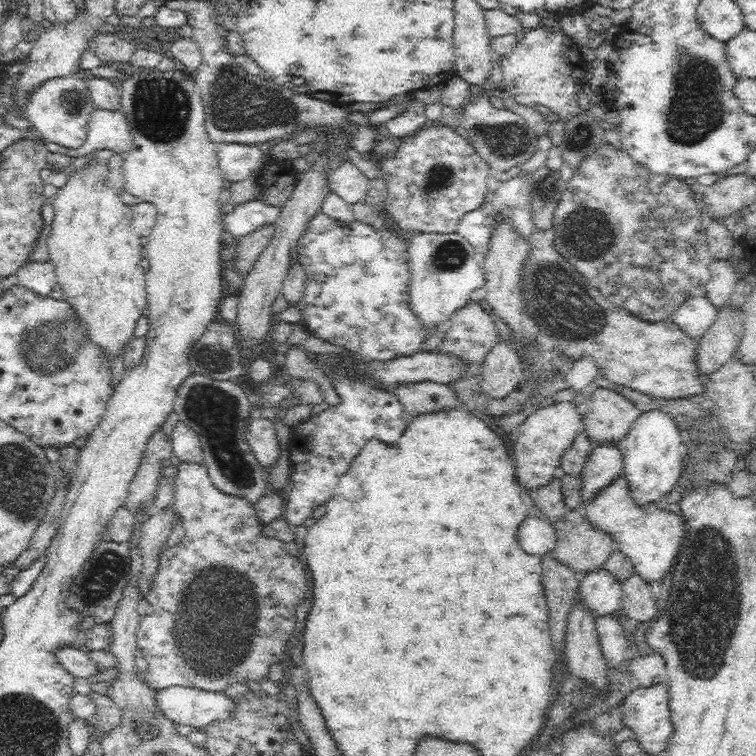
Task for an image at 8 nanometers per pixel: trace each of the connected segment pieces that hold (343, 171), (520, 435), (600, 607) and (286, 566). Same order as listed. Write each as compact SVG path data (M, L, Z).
M342 161L341 166L330 170L329 182L331 190L350 204L367 198L370 180L354 162Z
M570 400L554 402L530 412L515 430L513 460L520 481L530 489L546 484L552 476L559 473L562 453L570 446L575 434L582 430L582 415L578 412L576 403Z
M604 566L584 572L579 591L597 615L613 614L622 607L623 582Z
M179 459L175 460L175 463L175 468L170 473L175 487L175 502L173 504L176 505L181 529L184 533L178 545L164 547L160 550L155 571L148 580L148 590L144 592L146 594L144 598L152 606L154 613L140 618L135 630L137 648L141 650L141 654L149 665L146 672L146 687L163 689L167 686L182 685L222 692L224 686L228 686L228 684L236 682L236 680L260 681L268 674L268 666L272 662L281 662L282 656L289 648L289 638L294 630L294 622L296 622L296 604L306 594L304 568L296 556L293 557L286 553L286 550L282 547L283 541L274 539L272 536L268 538L262 534L261 528L263 524L256 518L252 504L244 500L244 498L224 494L213 485L203 461Z

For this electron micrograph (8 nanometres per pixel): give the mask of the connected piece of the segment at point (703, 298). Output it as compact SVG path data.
M706 292L692 295L674 311L671 320L676 321L690 335L700 340L712 326L717 315L717 306L712 303Z

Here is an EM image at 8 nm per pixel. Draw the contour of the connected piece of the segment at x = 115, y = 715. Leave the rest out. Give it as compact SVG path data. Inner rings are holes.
M90 692L94 704L96 704L96 715L91 725L91 740L99 742L112 730L122 726L124 714L122 707L109 696L109 694L98 694Z

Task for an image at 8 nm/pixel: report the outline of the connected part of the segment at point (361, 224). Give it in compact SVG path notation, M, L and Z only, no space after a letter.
M321 210L308 219L294 248L306 271L303 293L294 305L300 311L302 324L314 338L368 361L391 361L422 350L424 342L437 327L428 325L412 307L410 235L394 222L388 228L378 230L365 220L354 218L344 222Z

